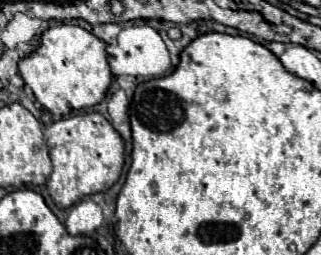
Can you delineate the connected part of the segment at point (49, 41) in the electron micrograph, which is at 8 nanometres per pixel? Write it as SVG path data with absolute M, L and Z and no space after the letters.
M71 24L51 26L47 32L43 32L41 44L33 50L29 58L19 62L19 74L33 90L35 100L57 116L69 116L71 112L99 104L113 80L105 42L85 28Z

